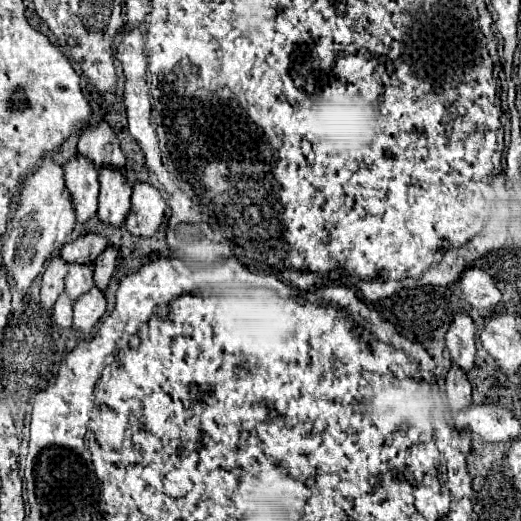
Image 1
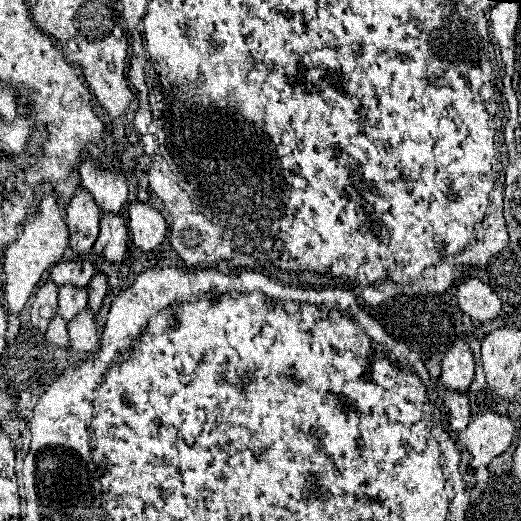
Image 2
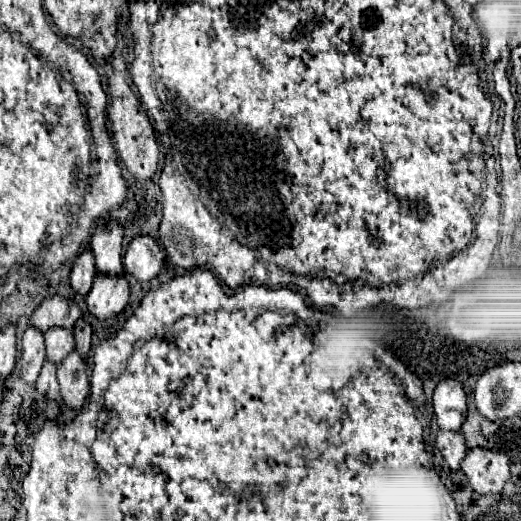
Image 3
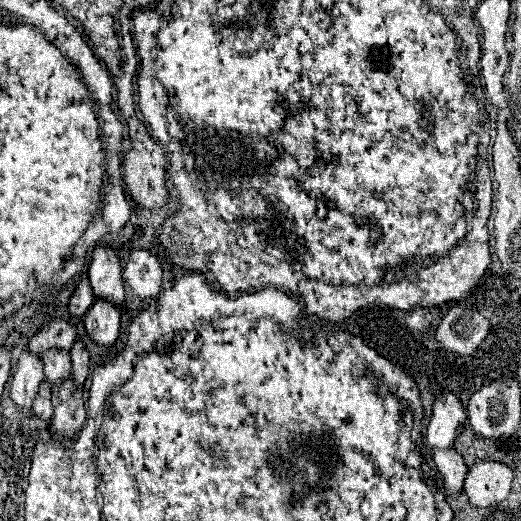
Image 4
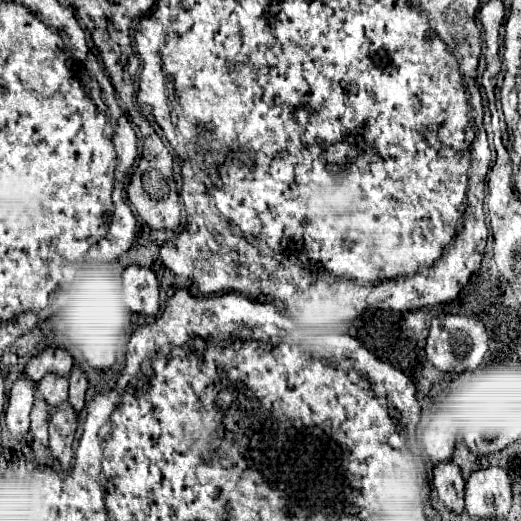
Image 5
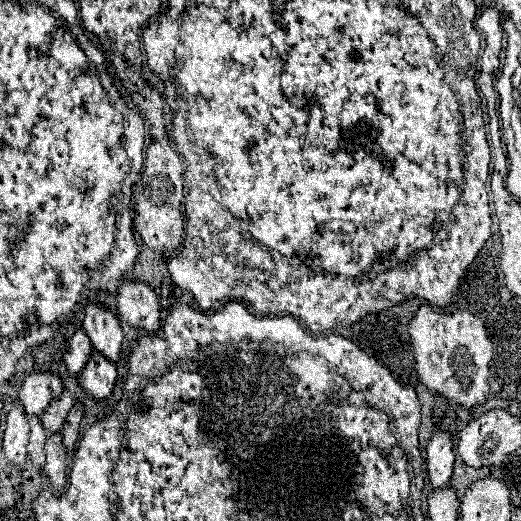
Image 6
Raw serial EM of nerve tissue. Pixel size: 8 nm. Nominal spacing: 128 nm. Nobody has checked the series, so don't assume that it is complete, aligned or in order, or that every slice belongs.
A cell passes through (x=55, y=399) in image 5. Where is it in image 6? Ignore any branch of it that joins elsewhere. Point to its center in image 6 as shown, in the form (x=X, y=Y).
(x=57, y=413)

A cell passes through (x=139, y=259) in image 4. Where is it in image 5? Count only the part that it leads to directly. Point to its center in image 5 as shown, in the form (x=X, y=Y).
(x=140, y=288)

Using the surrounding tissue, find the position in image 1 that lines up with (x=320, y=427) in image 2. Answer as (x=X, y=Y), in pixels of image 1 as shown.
(x=320, y=427)

